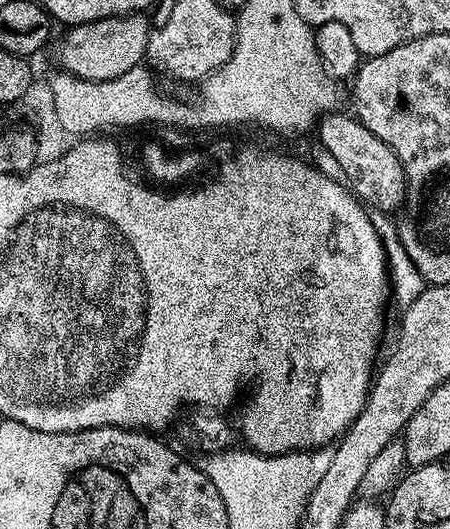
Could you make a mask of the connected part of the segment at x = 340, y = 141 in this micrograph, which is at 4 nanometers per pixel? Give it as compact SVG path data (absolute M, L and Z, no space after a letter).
M336 114L325 115L318 124L318 132L320 143L336 162L343 182L361 204L385 213L392 213L392 210L395 212L404 201L404 170L394 149L390 149L386 141L374 137L374 133L370 133L370 129L366 129L366 125L362 125L355 114Z

